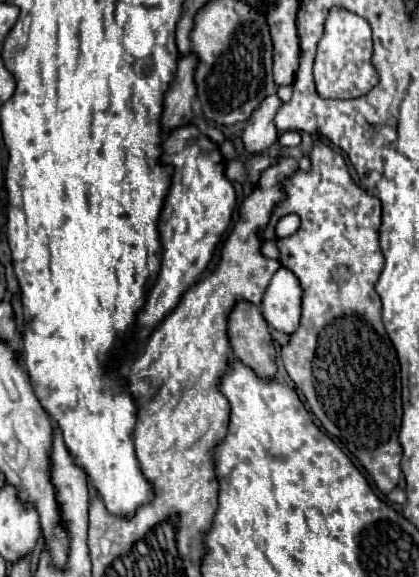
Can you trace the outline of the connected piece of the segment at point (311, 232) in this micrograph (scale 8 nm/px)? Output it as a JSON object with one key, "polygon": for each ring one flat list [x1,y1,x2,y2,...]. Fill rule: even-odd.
{"polygon":[[314,142,312,170,296,170,296,174,284,182,284,190,286,200,274,208,274,214,262,232,264,240,274,240,278,244,280,264,292,270,304,288,300,328,290,334,290,342,282,346,284,368,296,388,302,390,312,414,320,420,326,432,336,436,372,476,378,490,388,494,394,486,398,486,402,474,402,446,398,442,402,424,402,382,394,346,382,324,382,302,374,290,384,266,378,238,382,204,376,196,352,182,344,158,322,142],[288,214,300,216,300,228,292,236,276,238,276,224]]}

